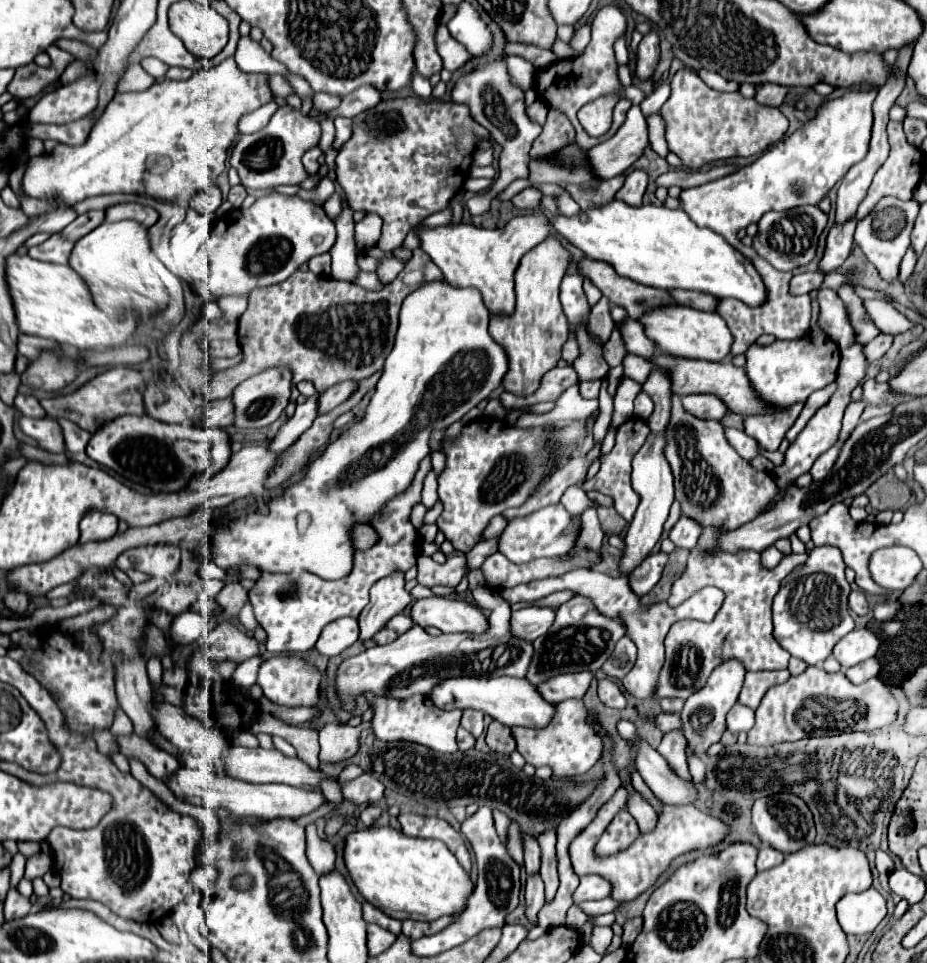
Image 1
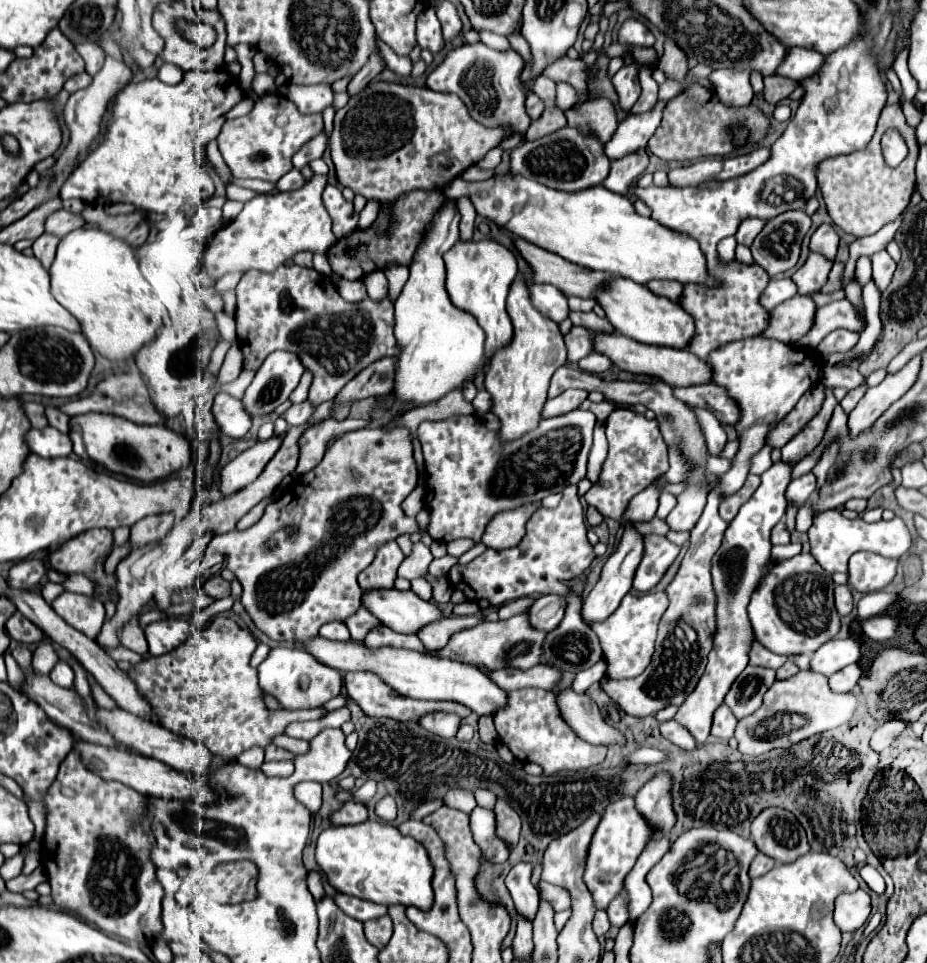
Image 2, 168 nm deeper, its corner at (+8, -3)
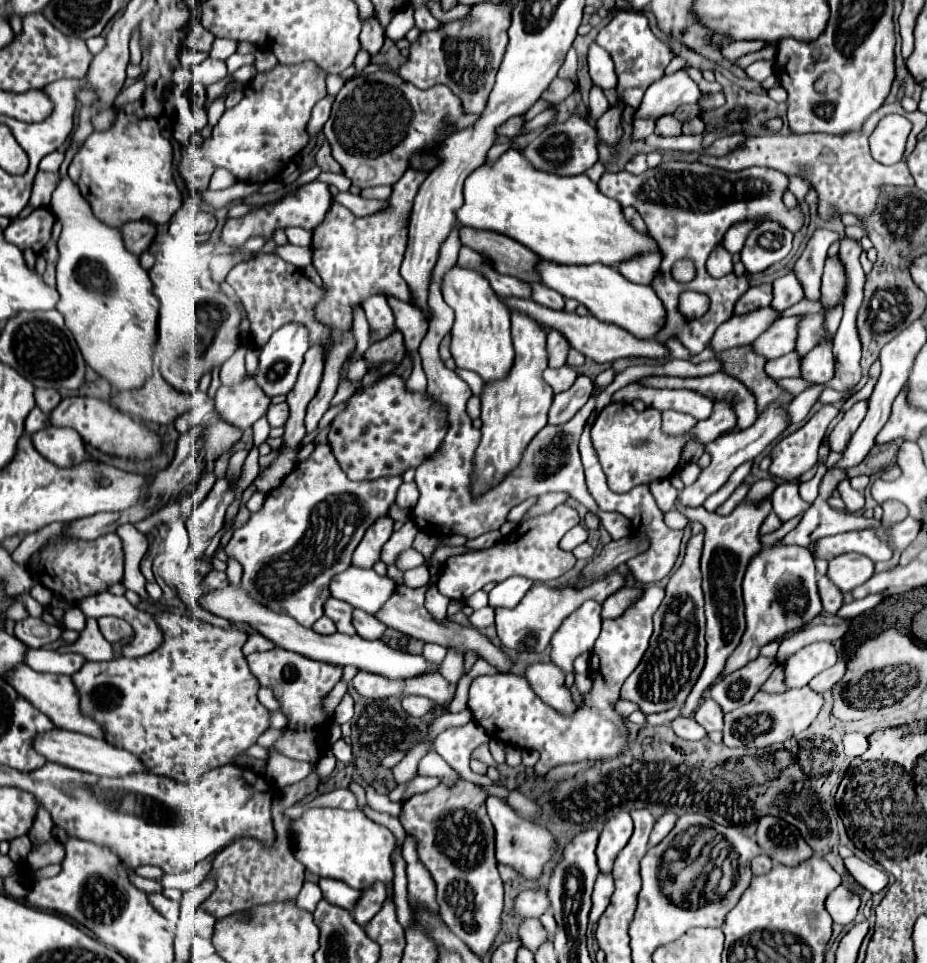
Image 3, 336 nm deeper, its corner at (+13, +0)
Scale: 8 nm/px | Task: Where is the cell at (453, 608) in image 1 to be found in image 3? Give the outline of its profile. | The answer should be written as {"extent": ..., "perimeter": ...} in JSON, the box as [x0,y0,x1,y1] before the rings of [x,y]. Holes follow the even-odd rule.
{"extent":[330,565,396,615],"perimeter":[[[350,565],[346,571],[334,575],[330,581],[330,595],[374,615],[394,593],[394,587],[396,585],[388,577],[380,577],[372,569]]]}

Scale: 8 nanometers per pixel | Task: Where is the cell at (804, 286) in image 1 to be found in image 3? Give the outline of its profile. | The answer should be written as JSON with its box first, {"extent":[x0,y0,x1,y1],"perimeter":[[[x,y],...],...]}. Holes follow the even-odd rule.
{"extent":[734,285,772,315],"perimeter":[[[758,285],[750,287],[734,305],[734,315],[744,315],[762,307],[768,307],[772,301],[772,287],[770,285]]]}

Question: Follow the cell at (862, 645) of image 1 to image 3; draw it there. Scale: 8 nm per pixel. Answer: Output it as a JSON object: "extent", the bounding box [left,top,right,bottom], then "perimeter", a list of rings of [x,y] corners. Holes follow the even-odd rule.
{"extent":[784,643,838,689],"perimeter":[[[810,643],[784,661],[784,685],[788,689],[804,687],[814,675],[832,667],[836,661],[838,653],[832,643]]]}

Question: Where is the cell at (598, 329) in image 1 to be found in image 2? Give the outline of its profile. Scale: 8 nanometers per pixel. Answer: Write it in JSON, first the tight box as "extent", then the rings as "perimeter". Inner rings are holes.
{"extent":[565,326,595,362],"perimeter":[[[573,326],[571,332],[565,336],[565,344],[567,344],[567,360],[569,362],[579,362],[581,358],[585,358],[587,354],[591,354],[595,350],[595,332],[587,330],[585,326]]]}

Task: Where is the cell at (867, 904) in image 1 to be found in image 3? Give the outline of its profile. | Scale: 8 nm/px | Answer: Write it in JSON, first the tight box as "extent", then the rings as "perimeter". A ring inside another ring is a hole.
{"extent":[826,885,860,925],"perimeter":[[[842,885],[836,887],[834,893],[830,893],[826,899],[826,911],[830,913],[834,923],[840,923],[840,925],[854,921],[858,907],[860,907],[860,897]]]}

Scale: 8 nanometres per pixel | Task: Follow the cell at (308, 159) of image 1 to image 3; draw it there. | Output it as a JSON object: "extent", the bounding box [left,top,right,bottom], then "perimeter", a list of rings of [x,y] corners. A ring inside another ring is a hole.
{"extent":[308,95,334,135],"perimeter":[[[326,95],[322,101],[316,103],[316,107],[314,107],[314,111],[312,111],[310,125],[308,125],[308,133],[310,133],[310,135],[316,135],[316,133],[324,127],[326,119],[330,117],[332,103],[334,103],[334,95]]]}

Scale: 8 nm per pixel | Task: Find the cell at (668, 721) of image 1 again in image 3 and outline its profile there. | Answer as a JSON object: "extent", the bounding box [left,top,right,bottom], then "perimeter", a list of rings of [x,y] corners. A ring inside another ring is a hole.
{"extent":[670,717,706,741],"perimeter":[[[676,717],[670,727],[674,729],[674,733],[686,741],[700,741],[706,737],[704,727],[700,727],[694,719],[686,719],[686,717]]]}

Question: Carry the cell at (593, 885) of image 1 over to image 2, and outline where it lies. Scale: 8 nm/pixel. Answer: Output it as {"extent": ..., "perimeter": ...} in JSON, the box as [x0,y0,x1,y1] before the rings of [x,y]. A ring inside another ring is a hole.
{"extent":[541,882,571,912],"perimeter":[[[541,882],[541,890],[543,890],[545,900],[551,902],[555,912],[571,908],[571,894],[567,894],[567,890],[563,886],[553,886],[553,884],[547,884],[547,882]]]}

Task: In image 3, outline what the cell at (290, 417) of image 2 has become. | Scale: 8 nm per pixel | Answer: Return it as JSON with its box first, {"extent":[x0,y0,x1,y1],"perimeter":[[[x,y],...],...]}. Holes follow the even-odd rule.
{"extent":[266,403,288,427],"perimeter":[[[288,403],[270,405],[266,419],[268,419],[270,427],[284,427],[284,423],[286,423],[286,419],[288,419]]]}

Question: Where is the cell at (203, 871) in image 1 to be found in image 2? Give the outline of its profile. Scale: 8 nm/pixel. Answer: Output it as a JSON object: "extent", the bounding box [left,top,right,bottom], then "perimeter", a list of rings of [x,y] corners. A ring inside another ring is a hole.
{"extent":[157,870,183,894],"perimeter":[[[157,870],[157,880],[163,884],[167,894],[175,894],[183,888],[183,880],[173,870]]]}

